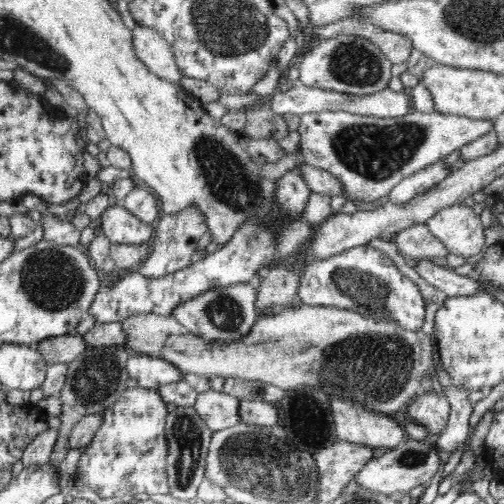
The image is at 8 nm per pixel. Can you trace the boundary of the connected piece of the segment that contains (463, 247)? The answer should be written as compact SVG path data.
M464 202L440 209L425 222L430 233L444 243L448 252L468 258L482 250L484 228L480 216Z

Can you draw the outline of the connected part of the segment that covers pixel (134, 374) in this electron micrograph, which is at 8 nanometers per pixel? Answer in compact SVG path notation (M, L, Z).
M131 354L126 363L129 378L136 378L142 388L158 388L176 381L182 381L182 372L163 358Z

